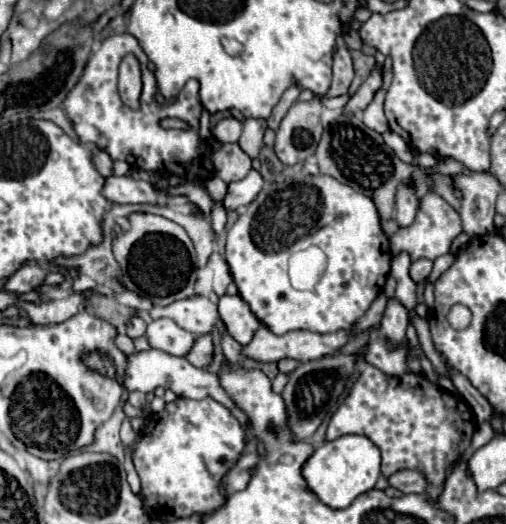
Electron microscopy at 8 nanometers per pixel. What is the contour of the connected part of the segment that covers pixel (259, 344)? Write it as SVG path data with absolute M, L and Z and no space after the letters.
M260 323L260 327L252 335L250 343L242 345L242 357L250 357L260 363L278 363L280 359L288 359L288 357L292 357L296 361L312 361L312 359L320 359L324 355L334 353L346 341L348 341L348 331L338 331L338 333L328 333L328 335L320 335L320 333L312 333L312 331L290 331L290 333L278 337L266 325Z

